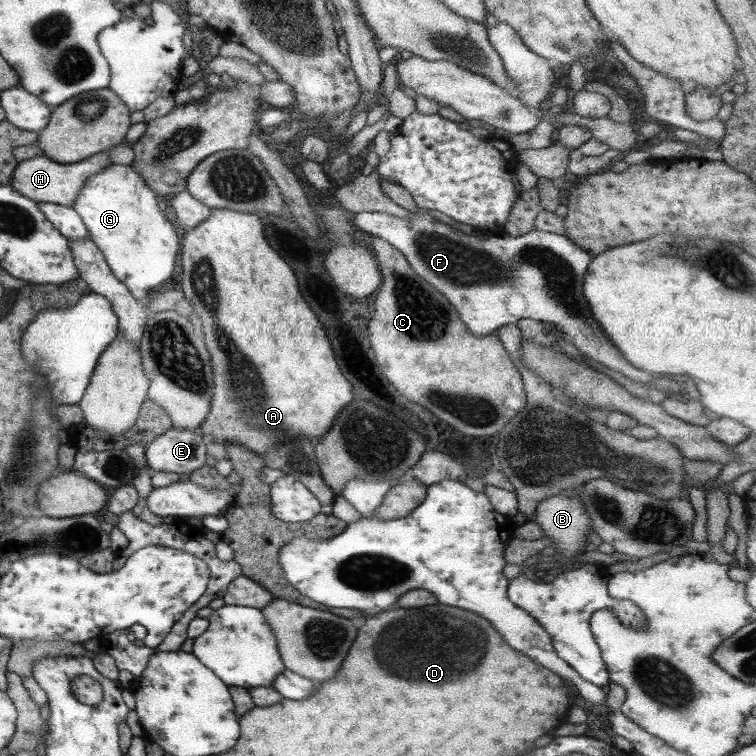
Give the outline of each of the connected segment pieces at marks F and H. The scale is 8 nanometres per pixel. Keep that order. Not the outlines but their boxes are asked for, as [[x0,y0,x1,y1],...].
[[349,210,654,387],[10,151,110,208]]

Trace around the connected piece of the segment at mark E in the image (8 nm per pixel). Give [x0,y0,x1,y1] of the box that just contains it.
[145,429,209,477]

